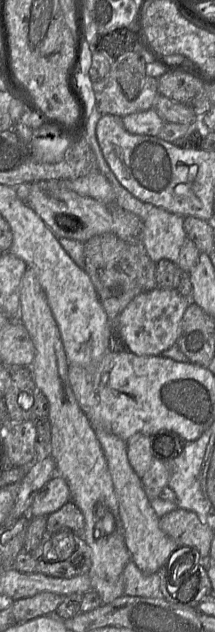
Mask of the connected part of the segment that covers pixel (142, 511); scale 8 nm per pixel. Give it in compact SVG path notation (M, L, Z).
M95 428L95 434L104 452L112 478L119 514L124 526L125 544L131 560L144 574L156 573L178 548L178 544L161 530L160 518L151 507L142 479L135 473L128 460L127 442L103 428Z

